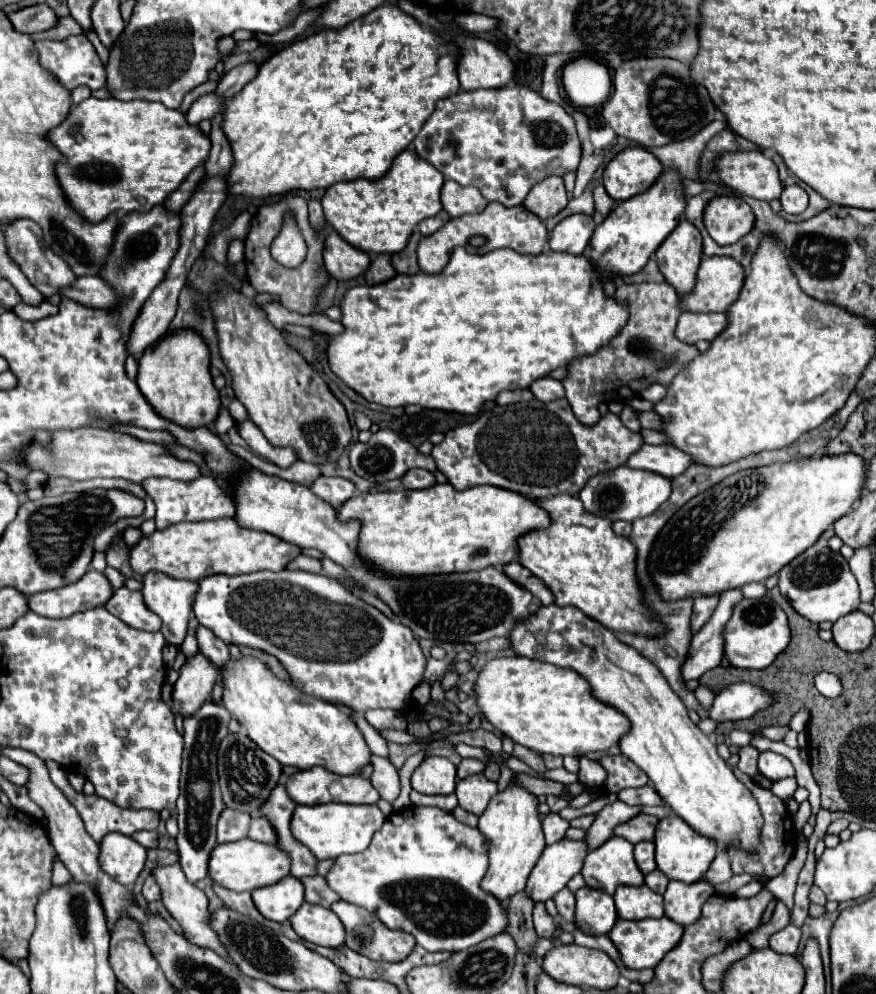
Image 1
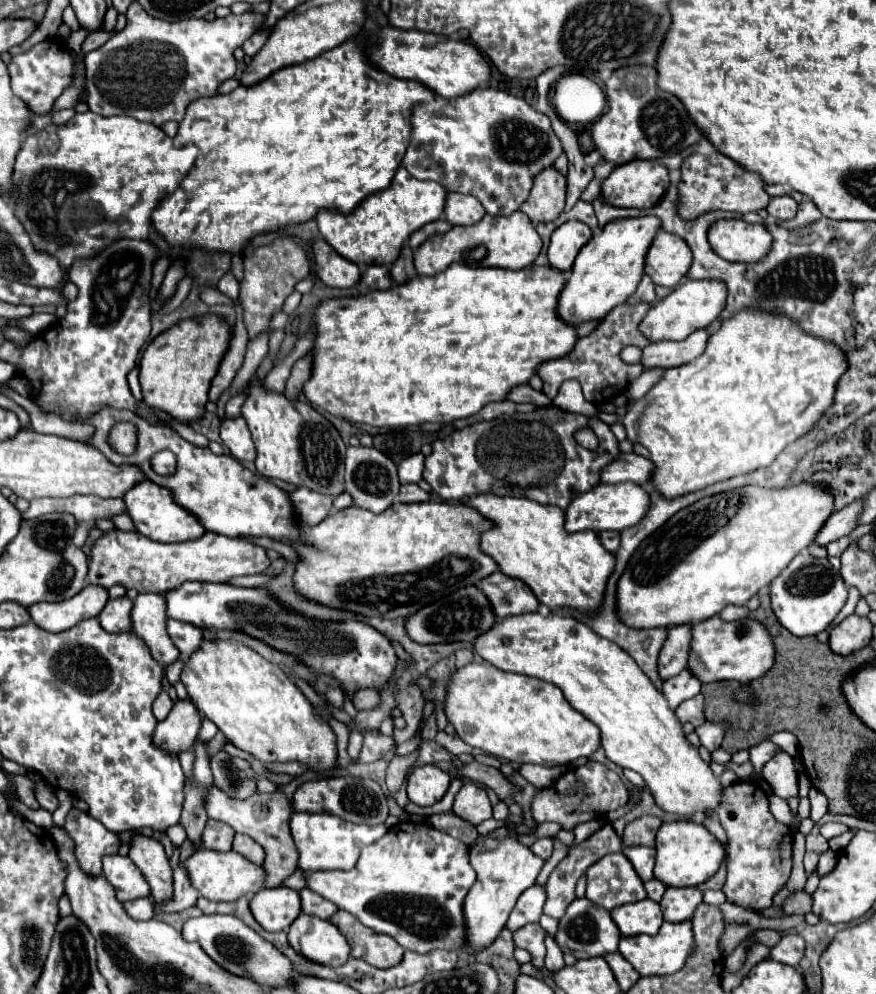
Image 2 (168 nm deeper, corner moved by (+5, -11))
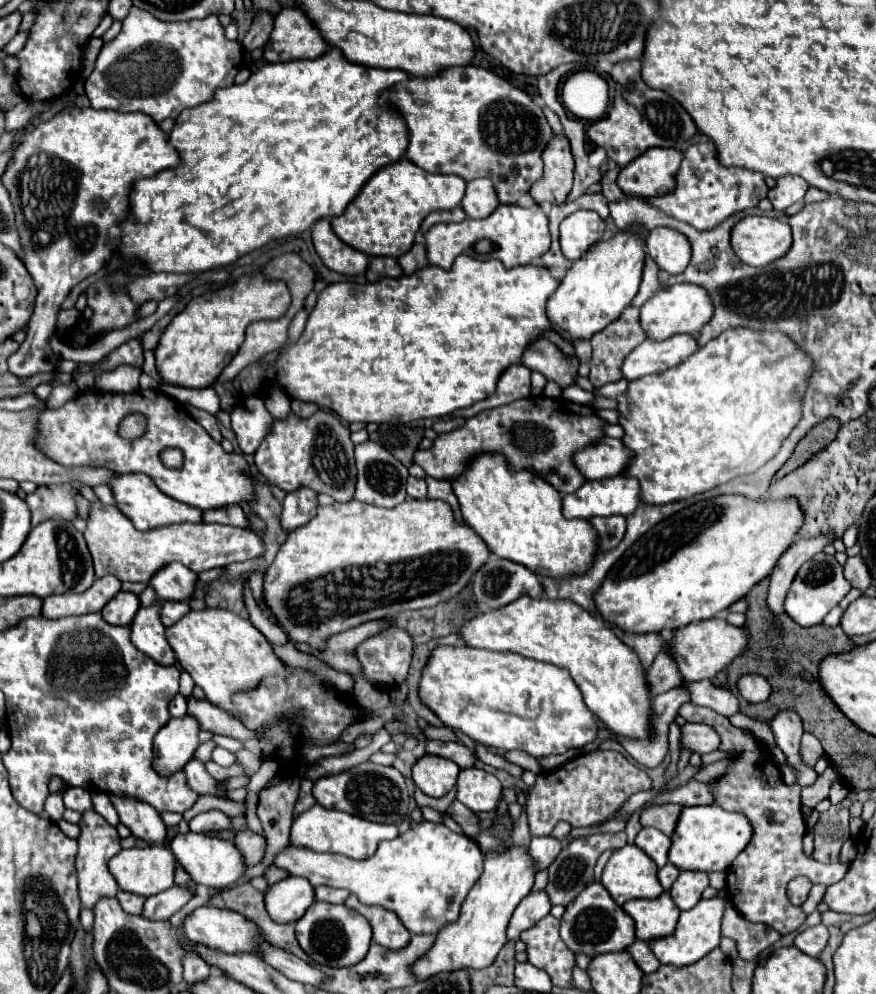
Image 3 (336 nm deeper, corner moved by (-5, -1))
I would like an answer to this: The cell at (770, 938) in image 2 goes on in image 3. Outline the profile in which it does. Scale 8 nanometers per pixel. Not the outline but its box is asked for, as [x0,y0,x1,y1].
[723,903,779,961]

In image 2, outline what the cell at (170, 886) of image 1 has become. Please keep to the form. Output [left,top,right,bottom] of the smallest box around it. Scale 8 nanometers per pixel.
[129,835,173,905]

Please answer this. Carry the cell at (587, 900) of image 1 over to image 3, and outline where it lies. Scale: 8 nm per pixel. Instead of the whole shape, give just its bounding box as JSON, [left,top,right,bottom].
[561,883,635,957]

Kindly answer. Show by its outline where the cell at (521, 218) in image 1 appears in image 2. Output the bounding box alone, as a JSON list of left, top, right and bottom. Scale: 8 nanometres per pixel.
[415,211,541,275]

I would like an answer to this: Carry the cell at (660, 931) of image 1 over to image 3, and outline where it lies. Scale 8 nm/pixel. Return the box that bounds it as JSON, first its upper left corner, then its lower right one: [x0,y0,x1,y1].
[651,897,725,967]

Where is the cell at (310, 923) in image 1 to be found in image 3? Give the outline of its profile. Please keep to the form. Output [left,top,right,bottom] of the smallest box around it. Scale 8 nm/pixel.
[295,901,371,967]

